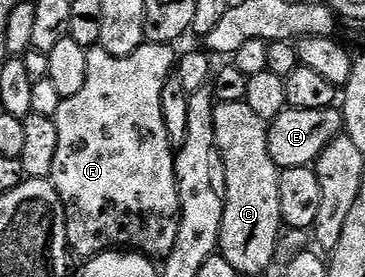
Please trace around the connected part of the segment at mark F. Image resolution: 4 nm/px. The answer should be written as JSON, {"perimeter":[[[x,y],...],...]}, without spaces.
{"perimeter":[[[144,42],[128,56],[114,56],[98,46],[88,48],[85,58],[85,86],[81,86],[77,94],[62,97],[59,101],[53,117],[57,126],[57,154],[53,157],[53,170],[49,179],[51,185],[59,191],[59,200],[63,204],[63,218],[67,221],[67,247],[74,255],[76,252],[77,255],[83,256],[82,258],[90,258],[112,250],[130,250],[148,258],[165,258],[173,250],[173,242],[177,242],[180,211],[179,191],[175,185],[175,152],[162,114],[162,91],[173,76],[173,69],[177,63],[175,50],[169,44],[150,42]]]}

